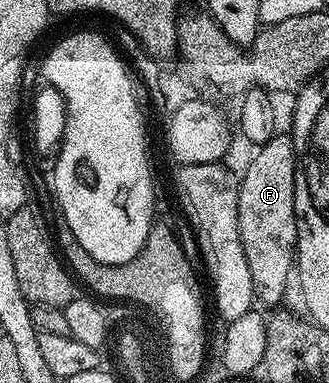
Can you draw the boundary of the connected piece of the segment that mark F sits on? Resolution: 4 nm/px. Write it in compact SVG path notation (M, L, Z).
M275 134L270 141L258 149L259 152L247 164L247 173L239 180L239 229L241 242L245 246L245 262L249 262L249 275L253 278L256 301L261 305L279 306L287 292L287 279L292 279L293 265L297 260L295 239L295 148L286 135Z

